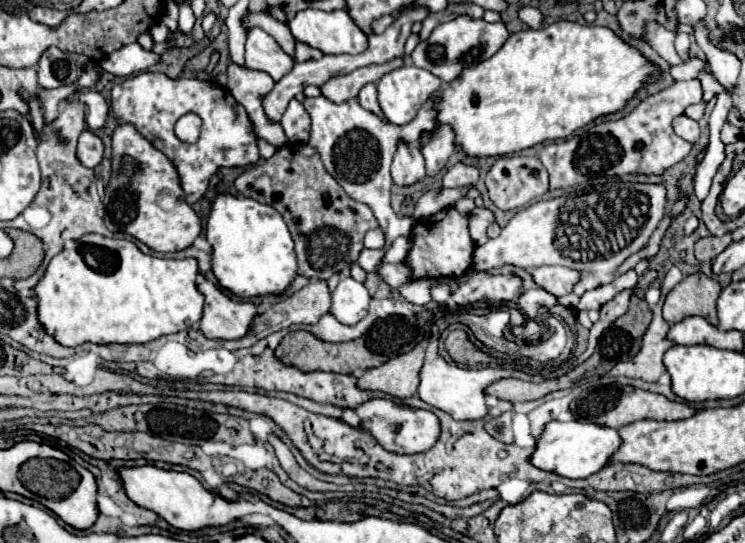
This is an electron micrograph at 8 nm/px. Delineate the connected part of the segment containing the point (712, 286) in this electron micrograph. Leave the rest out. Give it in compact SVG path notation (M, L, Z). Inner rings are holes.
M697 271L669 291L663 305L663 319L669 323L677 323L685 317L695 317L703 313L701 317L705 317L711 325L717 325L715 301L719 293L721 285L705 273Z

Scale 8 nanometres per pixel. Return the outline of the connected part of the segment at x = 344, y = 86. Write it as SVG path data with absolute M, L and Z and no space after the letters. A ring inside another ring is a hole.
M395 57L393 61L387 61L387 63L381 63L381 65L369 65L369 67L361 67L361 69L355 69L347 75L337 75L337 77L331 77L329 81L321 87L321 93L331 99L333 103L343 103L343 101L349 101L353 97L359 95L359 91L367 85L367 83L375 83L379 81L385 73L393 71L393 69L399 69L403 65L403 57Z

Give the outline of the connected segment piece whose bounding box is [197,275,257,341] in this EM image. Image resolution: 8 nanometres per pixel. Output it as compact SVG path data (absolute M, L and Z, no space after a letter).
M199 275L199 291L205 295L201 333L209 339L243 339L257 317L257 305L233 301L217 285Z

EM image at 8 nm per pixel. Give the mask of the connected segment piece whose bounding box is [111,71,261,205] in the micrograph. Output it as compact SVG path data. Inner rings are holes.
M151 71L137 73L111 89L111 111L119 125L135 125L149 143L153 143L173 161L181 177L181 187L185 181L183 191L187 203L191 205L205 195L209 179L219 167L249 167L261 159L257 135L245 107L239 105L225 87L213 81L203 81L195 77L171 79L165 73ZM185 113L195 113L203 121L201 135L193 145L183 143L173 131L175 123Z

